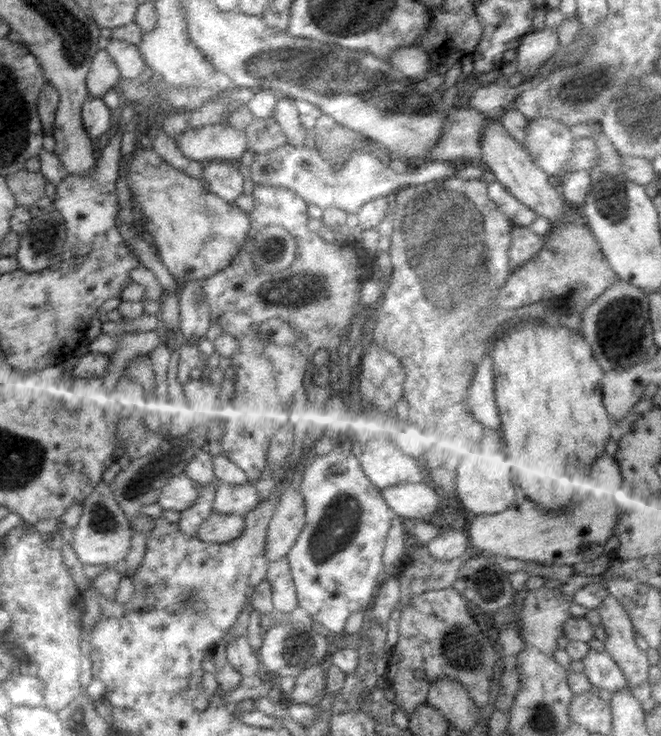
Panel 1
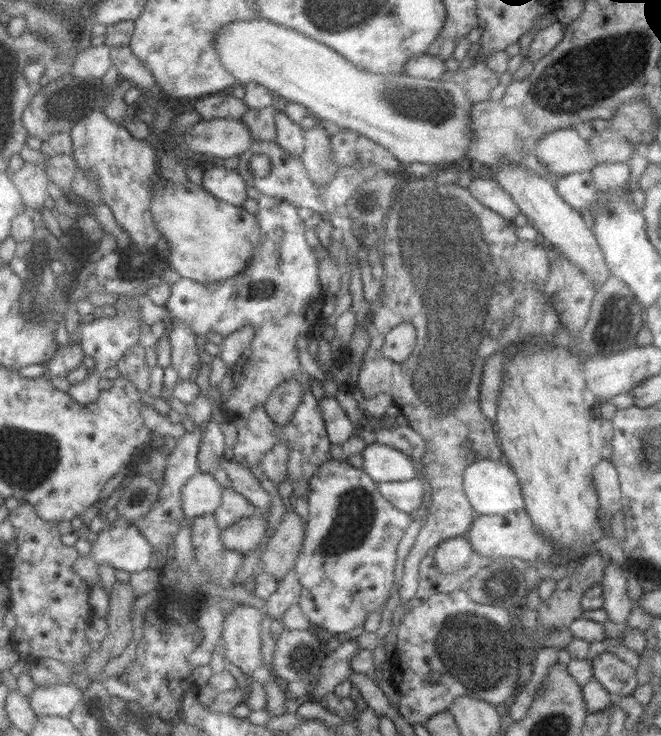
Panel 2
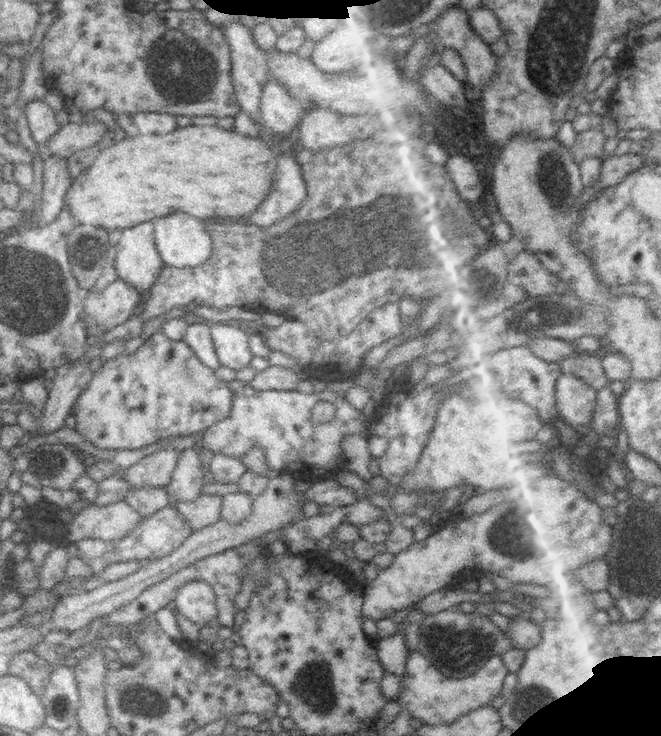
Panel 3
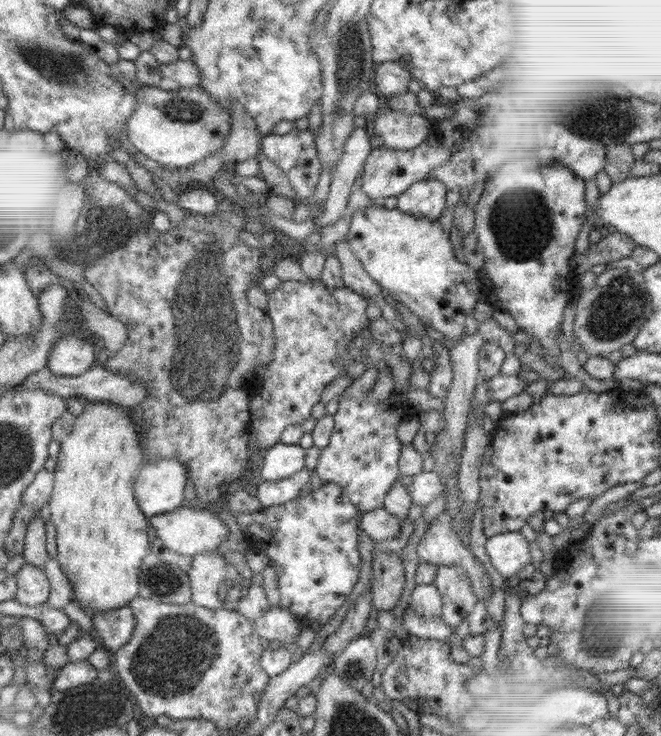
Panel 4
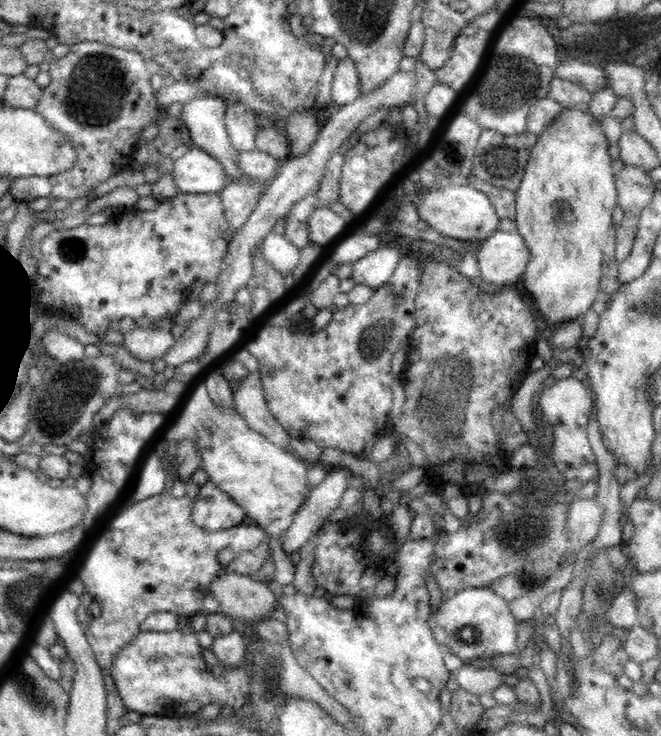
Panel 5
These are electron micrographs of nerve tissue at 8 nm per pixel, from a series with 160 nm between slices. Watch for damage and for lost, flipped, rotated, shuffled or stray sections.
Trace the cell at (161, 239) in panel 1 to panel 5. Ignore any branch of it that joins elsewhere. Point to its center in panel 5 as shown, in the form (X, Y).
(269, 483)

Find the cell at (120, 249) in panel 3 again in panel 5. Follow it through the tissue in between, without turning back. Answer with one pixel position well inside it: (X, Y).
(459, 211)

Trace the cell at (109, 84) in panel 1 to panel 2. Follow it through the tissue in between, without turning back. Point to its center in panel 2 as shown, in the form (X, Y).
(91, 65)

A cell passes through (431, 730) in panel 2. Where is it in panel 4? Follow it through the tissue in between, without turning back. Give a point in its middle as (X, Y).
(200, 735)

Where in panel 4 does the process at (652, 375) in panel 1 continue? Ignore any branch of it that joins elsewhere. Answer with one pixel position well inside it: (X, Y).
(71, 356)

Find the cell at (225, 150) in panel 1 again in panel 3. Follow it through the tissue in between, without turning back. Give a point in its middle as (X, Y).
(575, 400)

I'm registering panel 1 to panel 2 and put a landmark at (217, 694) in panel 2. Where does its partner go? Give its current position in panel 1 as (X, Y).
(210, 692)

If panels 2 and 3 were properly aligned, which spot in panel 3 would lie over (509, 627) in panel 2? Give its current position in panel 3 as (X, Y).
(42, 255)

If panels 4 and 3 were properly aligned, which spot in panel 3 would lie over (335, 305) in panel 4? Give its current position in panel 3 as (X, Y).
(396, 366)

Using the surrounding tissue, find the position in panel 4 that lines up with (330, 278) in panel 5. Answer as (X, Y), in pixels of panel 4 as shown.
(324, 447)

